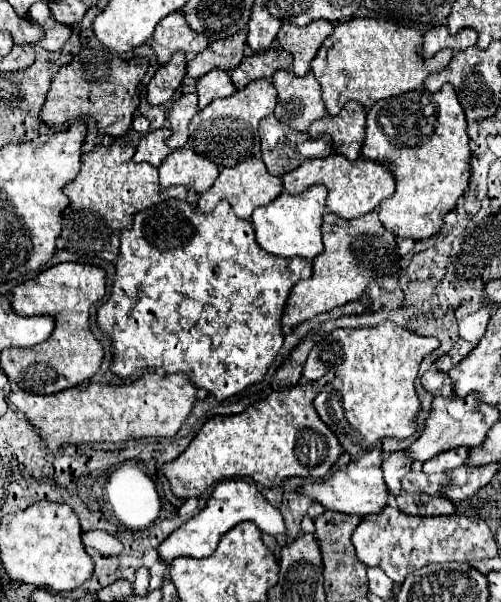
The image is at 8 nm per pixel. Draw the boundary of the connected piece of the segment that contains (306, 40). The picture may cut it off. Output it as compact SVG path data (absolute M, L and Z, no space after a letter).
M318 19L310 23L308 27L296 27L296 25L282 25L278 31L278 45L288 51L294 57L292 71L298 77L304 77L310 71L310 61L316 57L316 51L322 47L328 33L332 33L332 23Z

